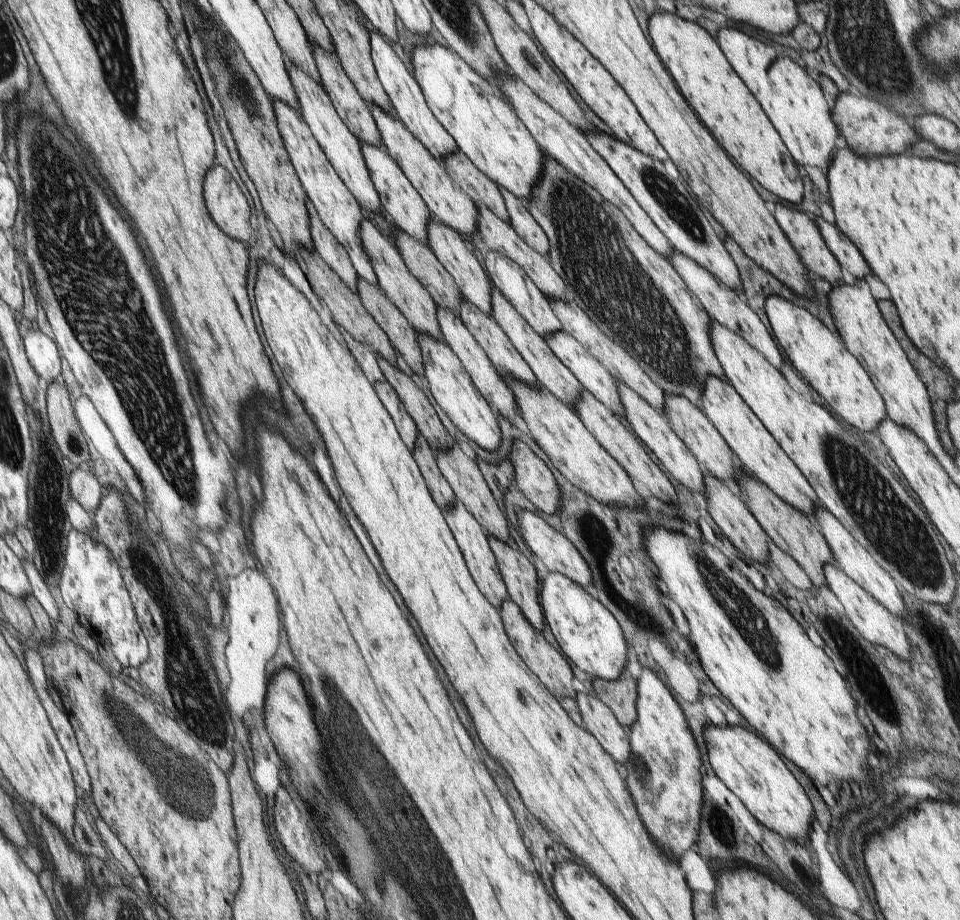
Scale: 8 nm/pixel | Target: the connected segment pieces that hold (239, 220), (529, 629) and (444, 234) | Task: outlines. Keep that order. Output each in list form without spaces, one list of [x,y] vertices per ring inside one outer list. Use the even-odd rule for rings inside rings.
[[[218,164],[206,178],[205,192],[210,212],[222,230],[250,246],[254,241],[253,209],[234,174]]]
[[[510,597],[506,598],[502,604],[500,614],[502,614],[502,620],[504,620],[506,634],[508,634],[508,638],[510,638],[512,646],[514,646],[514,650],[520,655],[524,664],[526,664],[530,670],[533,670],[534,674],[545,683],[558,699],[566,697],[576,699],[576,692],[574,692],[574,688],[572,688],[572,668],[570,668],[568,660],[566,660],[558,650],[554,650],[552,645],[546,642],[542,633],[536,630],[530,622],[526,620],[520,607]]]
[[[432,217],[428,226],[428,245],[432,248],[433,254],[444,264],[446,271],[456,280],[464,300],[473,303],[478,310],[484,311],[485,314],[492,315],[493,298],[490,298],[490,288],[492,288],[490,280],[486,276],[484,268],[478,264],[478,260],[472,258],[472,254],[466,250],[464,238],[452,227],[448,227],[445,223],[440,223]]]

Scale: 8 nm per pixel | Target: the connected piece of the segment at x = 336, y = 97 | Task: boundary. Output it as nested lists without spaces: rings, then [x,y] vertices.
[[[314,46],[314,50],[322,74],[322,79],[324,80],[322,84],[324,84],[326,91],[329,92],[342,119],[349,124],[350,131],[353,132],[358,140],[364,142],[364,144],[383,147],[381,132],[377,127],[377,124],[374,124],[375,119],[372,118],[370,110],[366,108],[366,102],[362,100],[363,96],[357,90],[356,84],[350,79],[350,76],[348,75],[348,72],[346,72],[336,51],[330,52],[326,50],[326,48],[322,48],[322,46]]]

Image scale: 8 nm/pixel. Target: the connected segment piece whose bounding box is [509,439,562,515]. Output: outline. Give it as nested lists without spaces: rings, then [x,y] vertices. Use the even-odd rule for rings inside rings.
[[[515,440],[509,457],[514,466],[514,484],[546,514],[562,508],[562,492],[550,468],[522,440]]]

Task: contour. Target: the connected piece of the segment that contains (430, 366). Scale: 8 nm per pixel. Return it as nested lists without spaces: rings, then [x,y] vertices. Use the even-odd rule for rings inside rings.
[[[422,334],[420,338],[422,354],[424,356],[425,374],[430,392],[437,404],[444,410],[452,423],[467,438],[478,444],[490,453],[494,453],[500,444],[500,426],[496,422],[496,416],[492,414],[488,402],[480,394],[478,388],[458,356],[452,352],[449,344],[442,339],[432,338],[428,334]]]

